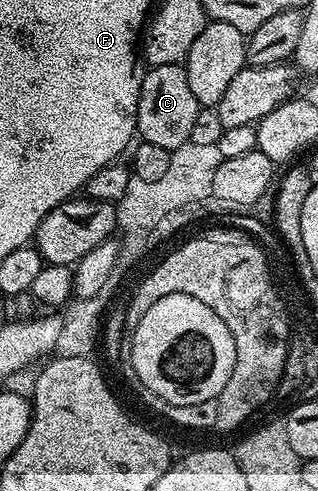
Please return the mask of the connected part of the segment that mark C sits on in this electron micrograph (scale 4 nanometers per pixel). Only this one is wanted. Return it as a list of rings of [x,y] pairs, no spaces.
[[[180,64],[157,65],[143,76],[141,93],[137,101],[135,129],[138,138],[149,145],[161,145],[161,149],[173,152],[179,146],[191,142],[193,125],[200,105],[189,90],[186,66]]]

